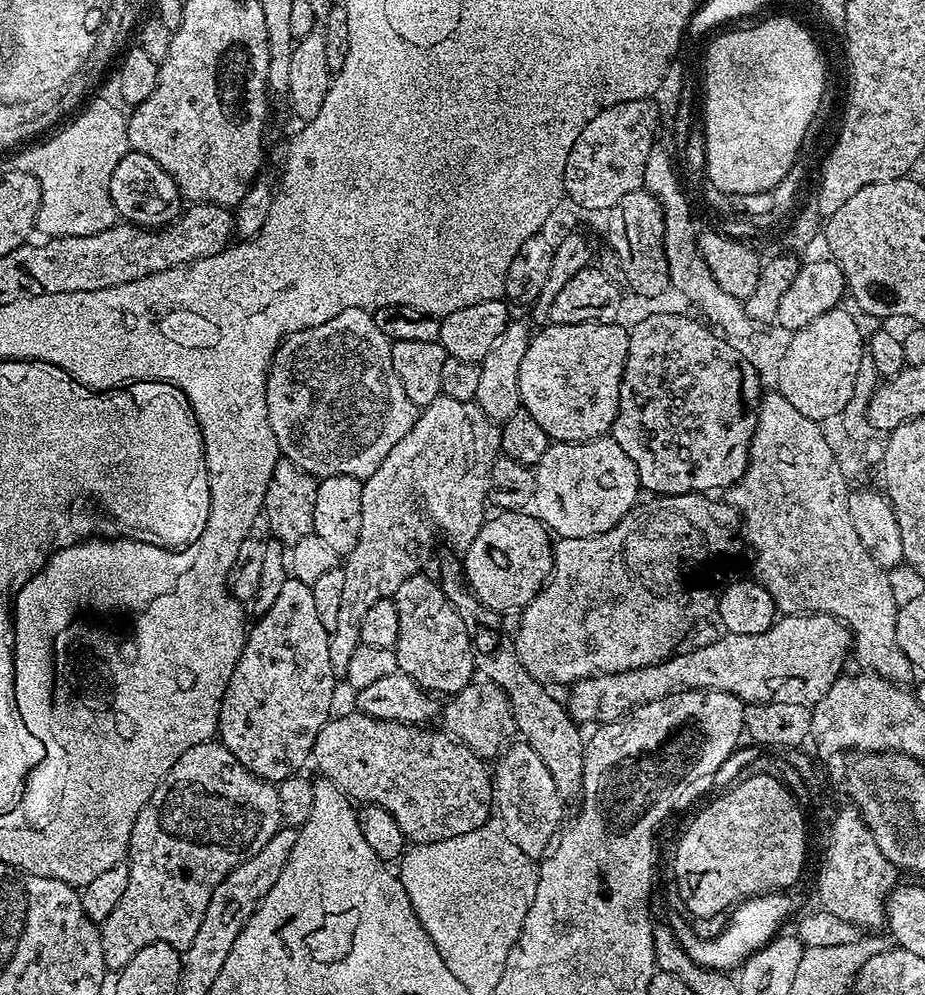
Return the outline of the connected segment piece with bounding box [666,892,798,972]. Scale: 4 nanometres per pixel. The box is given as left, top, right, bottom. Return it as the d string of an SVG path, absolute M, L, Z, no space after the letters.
M786 892L765 893L758 896L748 897L741 901L733 912L729 924L718 937L705 938L699 931L678 912L672 912L666 920L668 927L679 944L694 962L710 969L720 971L733 971L739 969L744 961L748 960L760 948L764 948L769 941L776 938L783 929L782 924L786 918L797 908L798 904L794 897Z

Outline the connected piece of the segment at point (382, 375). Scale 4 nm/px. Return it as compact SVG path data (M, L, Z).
M363 308L342 310L330 322L293 332L280 341L268 365L266 410L283 459L315 478L352 476L361 482L382 465L396 442L410 434L418 415L416 404L406 398L394 374L388 336L374 326L372 312Z

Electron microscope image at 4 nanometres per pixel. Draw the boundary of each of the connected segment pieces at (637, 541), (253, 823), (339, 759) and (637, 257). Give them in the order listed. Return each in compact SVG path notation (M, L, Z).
M708 494L648 498L648 501L645 499L643 502L637 503L635 508L631 508L622 518L622 522L618 522L618 526L606 530L598 538L594 536L560 538L555 541L552 575L544 581L544 587L541 588L540 593L519 613L520 627L514 633L518 658L522 658L522 666L526 666L526 670L530 670L530 674L535 680L545 686L553 686L552 684L571 686L577 680L586 676L599 676L601 672L625 672L656 664L659 660L668 659L683 645L680 643L687 638L688 631L695 626L696 620L702 619L708 611L711 613L718 601L717 589L712 589L711 582L707 580L712 563L722 559L723 556L734 555L740 548L740 532L742 536L740 513L723 499L720 499L721 501L712 499L716 498Z
M209 742L186 750L186 754L174 762L158 790L150 794L150 802L142 806L134 822L126 857L130 874L126 894L122 894L110 918L99 925L105 969L124 968L142 946L154 942L169 944L178 950L188 948L198 935L198 926L202 926L202 917L206 915L206 906L210 906L214 886L218 886L234 866L250 858L250 854L258 854L258 850L262 850L262 846L266 846L281 827L278 790L273 781L263 780L246 770L225 744Z
M349 712L349 716L329 718L320 728L311 759L320 767L321 777L335 782L353 801L361 805L377 804L394 814L405 841L412 844L458 838L458 834L470 834L470 830L478 830L489 823L488 815L494 812L494 776L489 765L488 768L484 765L487 764L485 757L472 752L445 731L435 732L432 726L375 720L365 712Z
M644 188L634 190L616 205L614 215L608 228L608 240L620 259L620 268L629 286L640 296L660 296L669 291L668 262L664 253L664 208L656 195Z

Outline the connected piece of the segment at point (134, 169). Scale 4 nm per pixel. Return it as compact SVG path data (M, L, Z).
M131 150L124 155L122 162L118 162L110 176L110 198L121 221L138 224L141 228L162 228L172 223L182 211L180 188L174 178L170 178L154 158Z

